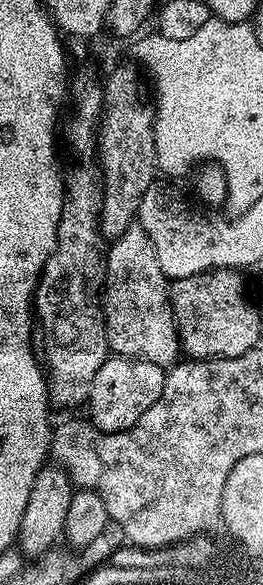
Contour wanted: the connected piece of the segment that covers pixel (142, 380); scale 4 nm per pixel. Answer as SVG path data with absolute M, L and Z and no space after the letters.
M108 355L106 362L101 366L101 370L97 370L97 378L93 378L93 386L91 393L87 395L86 407L91 408L89 419L97 430L102 432L124 432L133 427L141 418L141 414L145 414L145 410L149 410L149 406L153 406L153 402L157 402L157 398L161 398L161 390L167 381L167 372L161 366L157 366L153 362L145 362L144 360L134 360L128 356Z

